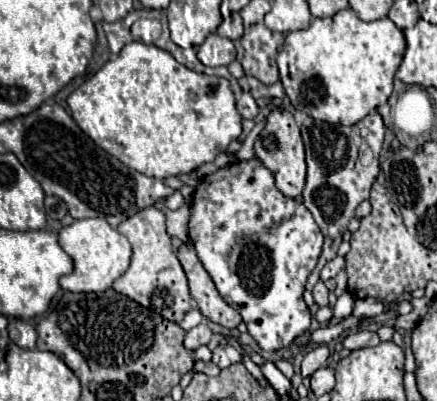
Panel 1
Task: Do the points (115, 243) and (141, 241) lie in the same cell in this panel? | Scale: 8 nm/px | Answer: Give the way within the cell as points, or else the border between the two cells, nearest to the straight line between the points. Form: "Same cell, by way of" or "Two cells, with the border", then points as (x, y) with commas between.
Two cells, with the border (112, 288), (114, 282), (130, 267), (132, 257), (130, 242), (118, 232), (117, 228)

